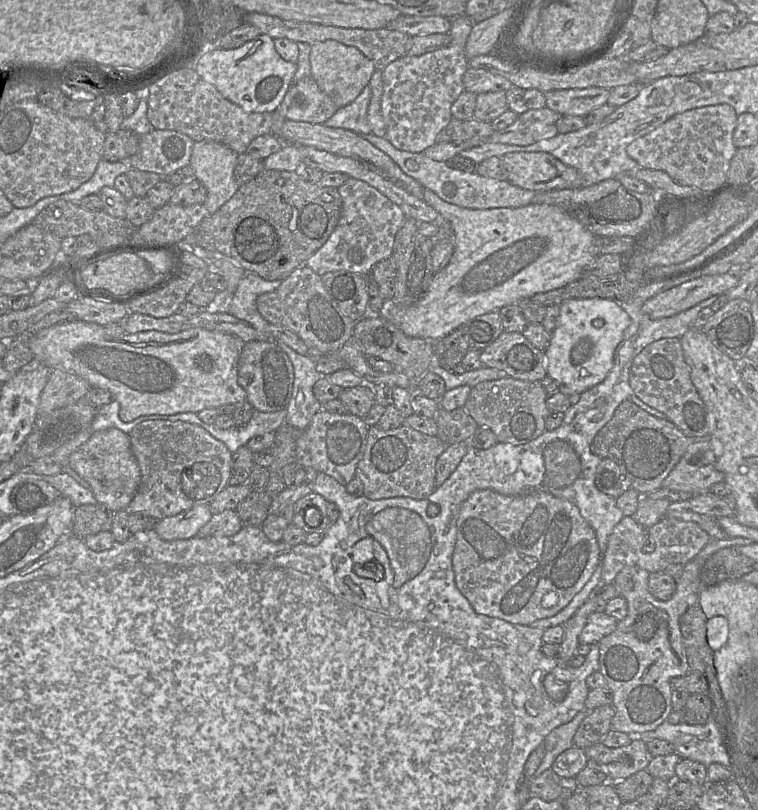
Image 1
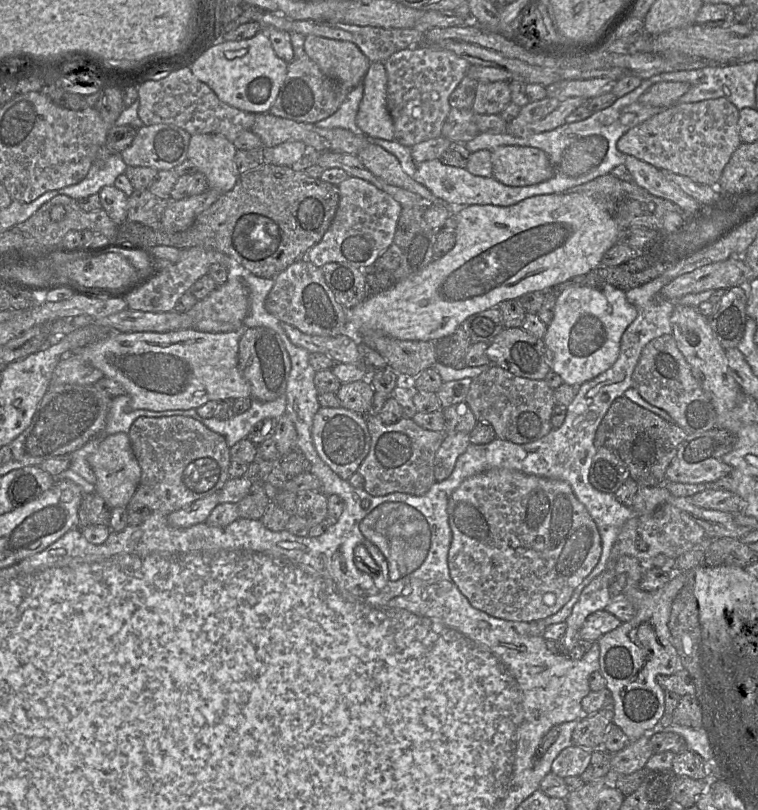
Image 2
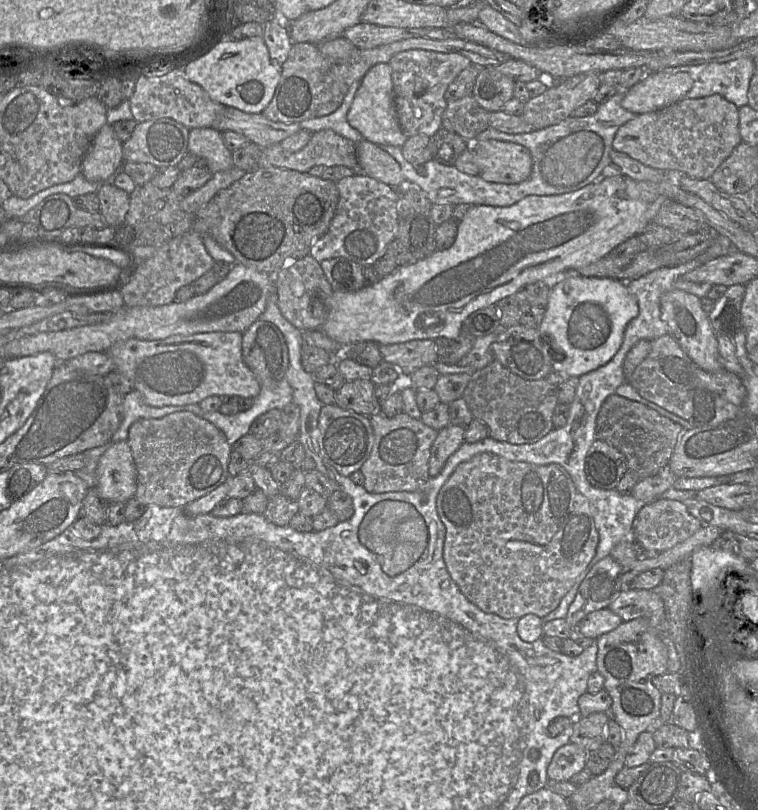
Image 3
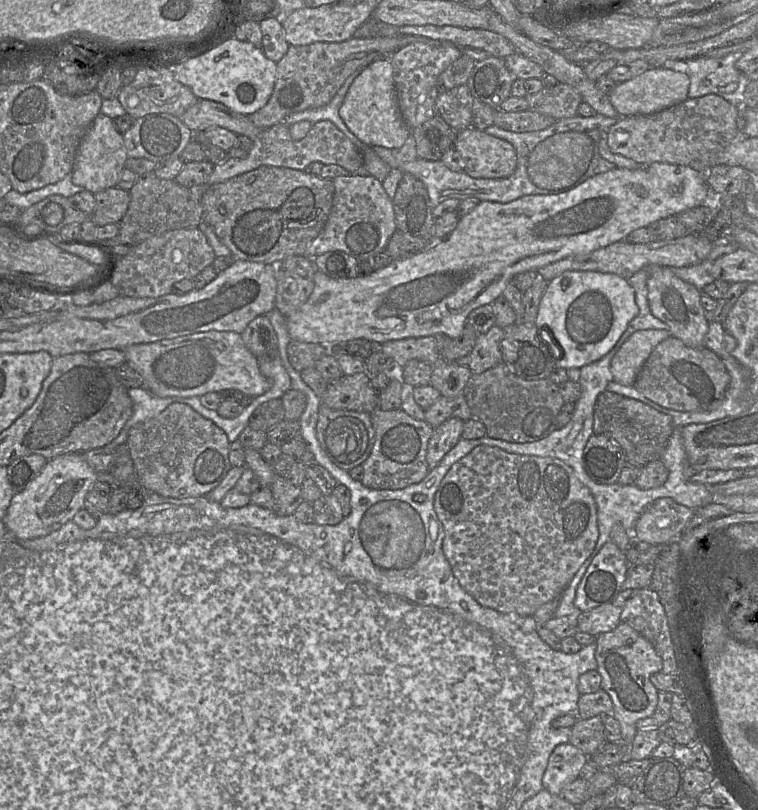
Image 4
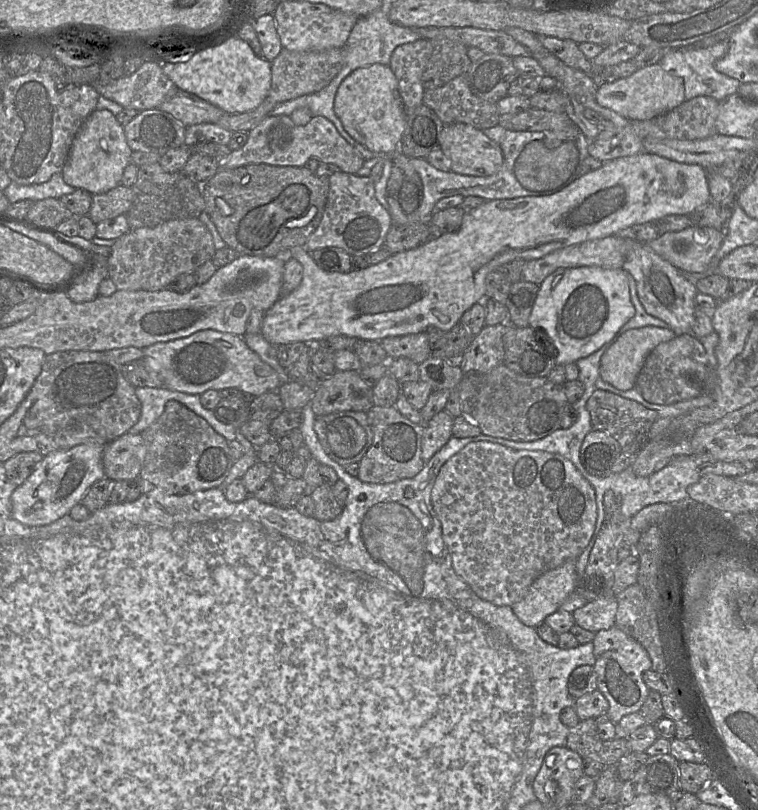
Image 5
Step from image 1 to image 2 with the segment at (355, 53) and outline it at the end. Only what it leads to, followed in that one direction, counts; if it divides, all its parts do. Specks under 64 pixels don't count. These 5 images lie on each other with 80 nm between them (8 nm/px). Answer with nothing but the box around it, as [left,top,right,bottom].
[304,35,371,89]

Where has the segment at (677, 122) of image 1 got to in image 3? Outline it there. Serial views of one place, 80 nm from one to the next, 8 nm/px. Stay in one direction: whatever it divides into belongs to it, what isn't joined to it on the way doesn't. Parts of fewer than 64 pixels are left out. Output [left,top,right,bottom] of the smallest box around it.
[613,94,740,180]

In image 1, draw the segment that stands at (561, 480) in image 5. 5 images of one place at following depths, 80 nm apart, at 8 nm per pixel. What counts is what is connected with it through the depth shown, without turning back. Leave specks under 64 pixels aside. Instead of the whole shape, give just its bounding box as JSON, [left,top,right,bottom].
[452,489,599,625]

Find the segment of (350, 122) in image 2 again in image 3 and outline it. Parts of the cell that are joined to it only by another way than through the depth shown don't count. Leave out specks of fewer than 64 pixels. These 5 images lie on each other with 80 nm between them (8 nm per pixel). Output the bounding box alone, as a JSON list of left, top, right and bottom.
[294,81,363,144]

